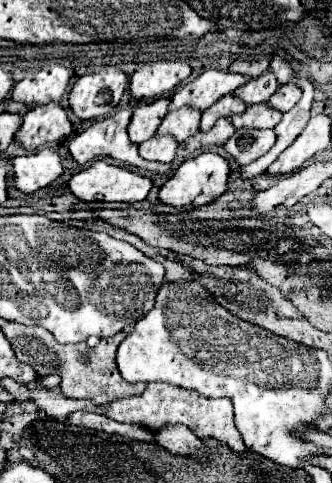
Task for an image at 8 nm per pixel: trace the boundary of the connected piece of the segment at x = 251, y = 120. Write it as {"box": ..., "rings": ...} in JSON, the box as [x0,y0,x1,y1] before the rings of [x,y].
{"box":[231,104,281,130],"rings":[[[255,104],[251,108],[247,108],[247,112],[243,116],[233,116],[231,124],[239,130],[239,128],[275,128],[277,122],[281,120],[281,112],[269,110],[267,104]]]}

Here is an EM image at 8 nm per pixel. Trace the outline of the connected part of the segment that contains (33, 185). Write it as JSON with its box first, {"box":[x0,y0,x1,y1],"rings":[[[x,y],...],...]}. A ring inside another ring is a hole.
{"box":[13,148,63,194],"rings":[[[41,148],[33,154],[13,158],[13,186],[19,192],[33,194],[63,174],[61,158],[51,148]]]}

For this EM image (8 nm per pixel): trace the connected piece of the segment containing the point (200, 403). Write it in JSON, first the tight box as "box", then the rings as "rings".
{"box":[105,382,245,452],"rings":[[[153,382],[147,384],[145,392],[141,396],[131,396],[131,398],[121,398],[105,404],[105,416],[117,422],[127,422],[127,424],[139,424],[149,430],[155,430],[163,424],[187,424],[191,432],[197,438],[215,438],[221,444],[229,446],[233,452],[245,452],[243,438],[239,436],[239,430],[235,428],[233,422],[233,408],[231,400],[227,398],[205,398],[193,390],[185,390],[173,384],[163,384],[163,382]]]}

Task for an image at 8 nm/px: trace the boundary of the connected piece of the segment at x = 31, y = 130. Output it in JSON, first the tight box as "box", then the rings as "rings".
{"box":[15,104,73,150],"rings":[[[43,104],[31,108],[23,116],[23,126],[15,134],[25,150],[37,150],[43,144],[63,140],[73,132],[73,126],[67,118],[67,112],[59,104]]]}

